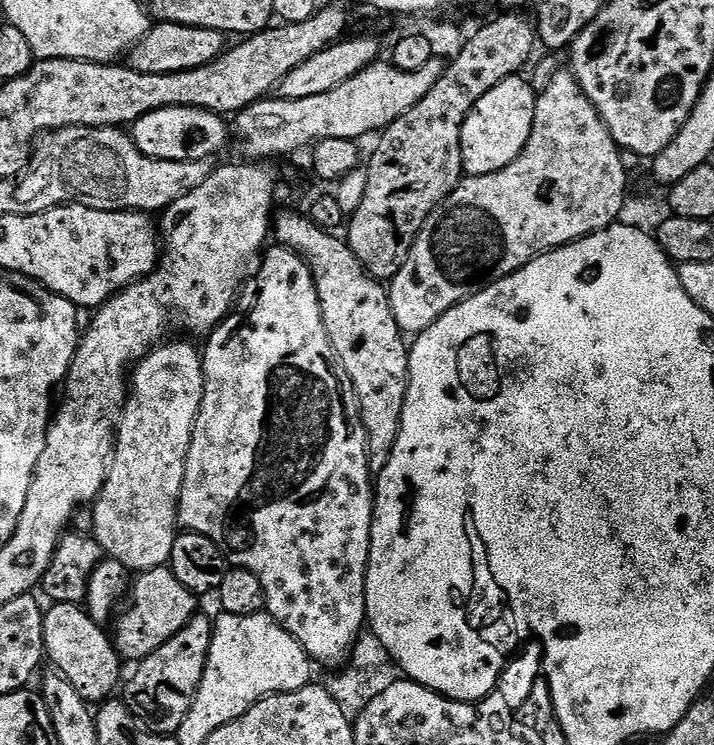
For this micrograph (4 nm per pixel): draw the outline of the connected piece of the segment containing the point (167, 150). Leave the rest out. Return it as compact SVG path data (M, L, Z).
M170 106L162 110L147 112L130 125L130 135L134 146L146 154L146 158L158 158L166 162L186 162L187 160L208 160L216 156L228 144L230 124L219 112L191 108L190 106Z

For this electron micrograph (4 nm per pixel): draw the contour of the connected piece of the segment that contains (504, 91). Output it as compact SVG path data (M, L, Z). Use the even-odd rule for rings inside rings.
M520 74L498 82L498 86L490 90L490 94L482 94L474 110L470 110L470 114L464 119L460 131L464 176L494 174L510 166L510 162L514 162L514 158L522 154L526 142L530 142L537 95L537 90Z

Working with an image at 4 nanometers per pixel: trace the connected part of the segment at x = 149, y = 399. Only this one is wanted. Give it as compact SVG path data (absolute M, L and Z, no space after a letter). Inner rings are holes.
M176 340L173 344L168 343L164 342L153 348L143 360L131 369L128 398L124 401L124 413L120 415L120 423L116 425L116 446L112 454L112 462L108 466L108 477L99 496L96 497L90 508L90 511L92 511L90 512L90 518L94 522L94 535L97 542L104 547L105 553L111 559L122 562L125 569L133 570L132 568L136 568L137 573L146 572L150 568L163 568L171 561L174 542L178 535L180 491L186 474L186 454L190 454L190 442L196 429L196 419L200 413L202 394L204 393L204 362L201 349L195 348L192 344L187 344L184 340Z

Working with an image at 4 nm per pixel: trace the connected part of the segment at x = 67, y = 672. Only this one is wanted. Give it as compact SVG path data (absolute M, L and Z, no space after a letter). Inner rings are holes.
M52 604L44 614L44 650L50 664L52 660L51 667L61 672L70 686L93 706L107 701L122 684L122 657L116 651L113 637L104 631L78 604Z

